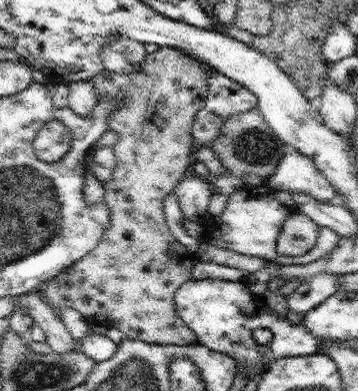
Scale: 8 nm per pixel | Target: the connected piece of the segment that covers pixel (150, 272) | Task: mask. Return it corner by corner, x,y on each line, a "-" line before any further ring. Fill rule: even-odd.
160,47
159,50
152,52
146,56
144,65
133,74
117,74
107,69
103,69
97,76
89,78
87,81
91,81
96,88
98,94
98,100
105,97
106,99
116,99
119,97
122,100
119,108
114,110
114,113
109,119
109,128
114,130
118,134
118,141
113,146
114,156
116,157
115,171
113,171
113,177
111,181
99,181
103,190
105,190
104,202
109,207
109,219
111,219
111,226
105,230
103,238
99,240
99,244
88,252
82,259
74,262
67,269
63,269
57,276
50,278
41,285
38,291
43,296
43,300
53,308
55,314
61,316
63,314
63,308
65,306
73,306
79,314
83,315
85,320
94,326
99,326
103,329
118,328
125,334
127,338
139,339
143,342
156,345
189,345
197,343
196,334
183,322
183,319
177,314
174,295
176,290
188,280
192,279
192,266
189,265
190,260
193,258
193,254
187,252
186,248
183,247
177,239
171,234
171,230
168,228
166,216
163,208
163,200
167,195
174,192
177,184
181,182
183,176
187,174
187,168
193,164
194,157
191,150
193,150
193,135
192,135
192,124
195,115
201,108
203,108
205,97
208,95
208,80
209,80
209,68
204,63
195,60
192,56
187,53
175,48
175,47

